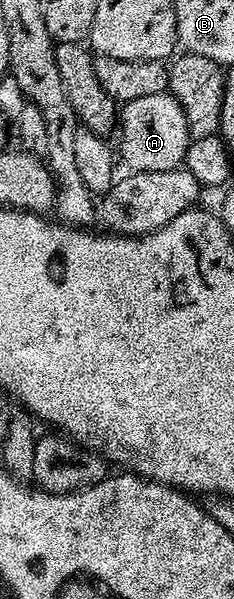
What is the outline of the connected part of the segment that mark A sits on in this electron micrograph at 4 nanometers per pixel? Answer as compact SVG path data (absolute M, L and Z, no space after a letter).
M165 91L158 95L145 95L142 99L130 99L123 102L118 109L118 134L120 133L120 149L118 145L118 157L121 162L125 161L129 166L129 170L137 173L145 173L146 171L170 171L171 169L178 169L184 165L184 157L187 154L187 147L190 142L188 135L188 124L186 123L186 115L182 111L182 107L178 103L178 99L172 96L171 92Z

